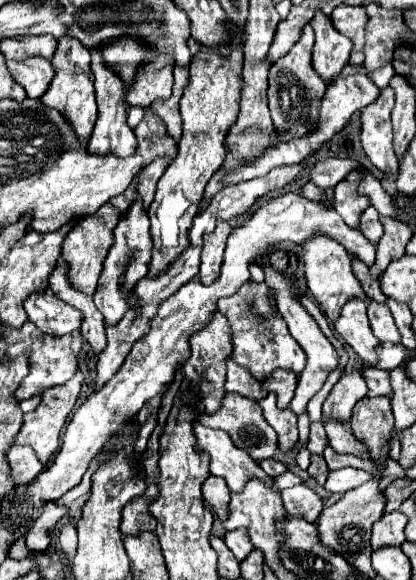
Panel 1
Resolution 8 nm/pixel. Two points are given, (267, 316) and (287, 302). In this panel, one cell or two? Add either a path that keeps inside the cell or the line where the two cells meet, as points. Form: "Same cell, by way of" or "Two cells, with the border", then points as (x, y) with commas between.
Two cells, with the border (277, 307), (278, 312), (284, 318), (284, 322), (288, 324), (288, 330), (292, 338), (298, 342), (306, 356)

